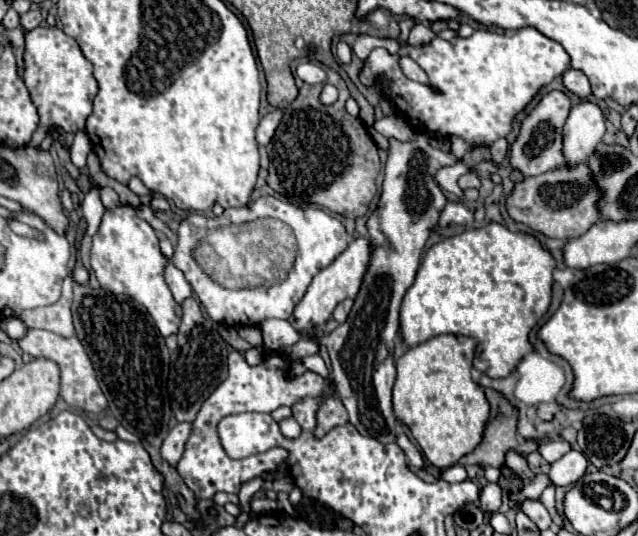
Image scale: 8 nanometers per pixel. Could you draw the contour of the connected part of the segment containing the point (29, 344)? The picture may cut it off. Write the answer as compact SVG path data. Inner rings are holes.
M28 329L28 333L18 341L18 345L22 347L24 353L32 355L32 357L46 357L46 359L52 359L60 365L60 395L62 399L74 407L74 409L82 409L82 411L90 411L90 413L100 413L106 409L106 397L96 381L96 373L94 373L94 367L92 367L92 361L90 357L86 355L82 343L76 339L76 337L70 337L70 339L64 339L56 333L50 333L50 331L44 331L44 329Z

